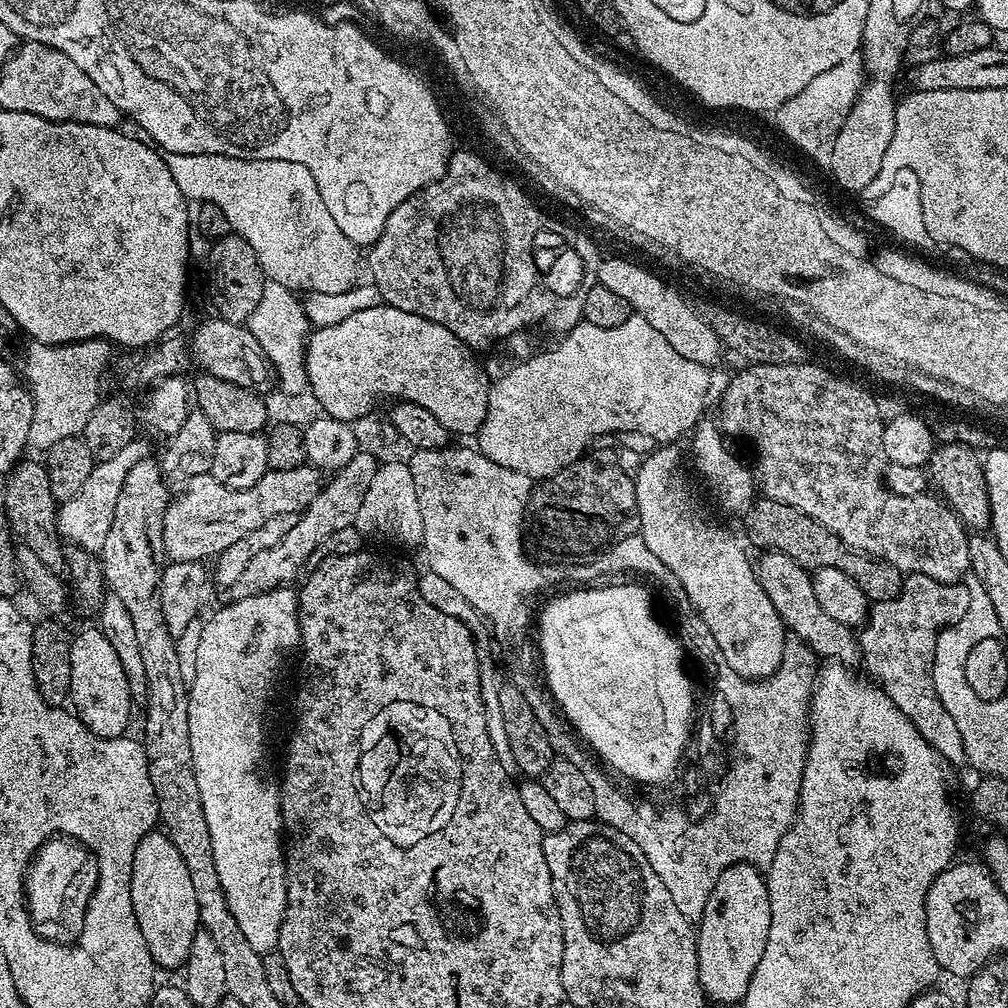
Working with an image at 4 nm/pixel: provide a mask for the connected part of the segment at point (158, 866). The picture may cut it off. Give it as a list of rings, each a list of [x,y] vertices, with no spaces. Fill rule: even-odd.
[[[163,831],[147,832],[134,850],[130,902],[134,906],[138,930],[142,930],[142,938],[146,938],[146,950],[150,950],[153,965],[157,969],[183,969],[190,954],[190,942],[194,942],[194,934],[201,931],[198,897],[194,895],[182,854],[178,854],[174,842],[170,842]]]

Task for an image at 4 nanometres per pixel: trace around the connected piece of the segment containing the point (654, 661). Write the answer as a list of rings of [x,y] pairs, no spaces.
[[[612,584],[609,588],[596,588],[598,586],[584,586],[581,592],[568,592],[557,600],[552,600],[544,608],[544,613],[539,613],[538,626],[540,622],[540,656],[544,659],[544,676],[548,679],[547,691],[551,699],[568,708],[572,712],[572,720],[588,732],[588,740],[616,764],[616,768],[624,768],[624,772],[632,772],[632,776],[640,776],[640,780],[659,780],[666,776],[675,764],[676,756],[684,741],[684,724],[688,724],[688,684],[684,684],[684,676],[681,671],[686,666],[686,656],[676,656],[676,648],[681,644],[680,640],[671,632],[660,625],[658,617],[652,613],[652,600],[644,588],[636,584]]]

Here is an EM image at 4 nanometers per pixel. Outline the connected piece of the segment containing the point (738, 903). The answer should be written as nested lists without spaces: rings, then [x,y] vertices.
[[[732,864],[722,870],[718,882],[714,882],[714,890],[710,890],[706,910],[698,921],[696,937],[700,984],[709,1001],[717,1000],[720,1004],[736,1005],[743,1001],[750,986],[750,978],[754,978],[754,970],[758,970],[758,962],[762,962],[762,950],[766,950],[766,938],[769,934],[770,898],[765,873],[753,864]]]

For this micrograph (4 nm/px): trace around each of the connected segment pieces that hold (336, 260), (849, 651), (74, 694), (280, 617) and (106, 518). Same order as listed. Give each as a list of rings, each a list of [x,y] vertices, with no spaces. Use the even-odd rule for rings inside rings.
[[[206,154],[169,155],[167,162],[170,174],[185,200],[208,201],[218,206],[226,214],[232,232],[254,246],[254,254],[258,254],[258,262],[271,283],[291,288],[297,294],[317,292],[320,296],[340,296],[351,290],[356,271],[362,268],[361,253],[359,256],[356,253],[359,252],[358,245],[350,242],[350,238],[338,230],[330,210],[326,210],[326,202],[322,202],[322,194],[318,194],[314,174],[310,174],[306,166],[298,162],[243,160]]]
[[[761,551],[759,556],[760,561],[757,559],[754,564],[756,580],[762,590],[766,590],[766,598],[774,602],[774,610],[778,610],[785,629],[795,639],[808,645],[817,657],[845,666],[855,665],[858,660],[857,637],[853,629],[842,622],[834,622],[834,618],[830,618],[830,614],[818,606],[809,569],[798,566],[798,562],[794,562],[794,558],[786,558],[786,554]]]
[[[96,626],[77,636],[75,633],[71,642],[70,704],[73,704],[71,707],[75,715],[80,717],[89,730],[102,738],[125,735],[129,731],[128,719],[132,716],[134,701],[126,682],[126,674],[122,670],[122,662],[118,662],[118,654],[110,647],[106,634],[102,634]]]
[[[285,586],[225,603],[225,608],[207,617],[198,645],[198,663],[194,665],[194,678],[188,690],[190,754],[194,762],[194,778],[198,778],[198,794],[202,794],[206,826],[210,830],[214,870],[218,870],[218,882],[222,882],[222,894],[230,914],[234,914],[234,922],[238,922],[246,942],[250,942],[250,946],[261,954],[276,948],[288,897],[280,823],[280,789],[268,781],[263,768],[264,711],[268,708],[271,688],[276,684],[276,675],[288,651],[300,643],[297,603],[297,593]]]
[[[143,438],[130,442],[123,450],[118,450],[114,458],[106,458],[93,463],[90,478],[74,498],[63,501],[56,513],[56,525],[61,537],[69,544],[82,546],[88,552],[99,554],[106,546],[106,534],[110,534],[110,522],[114,522],[114,506],[118,506],[118,494],[122,494],[122,482],[126,482],[126,474],[138,466],[138,462],[149,459],[148,444]]]

